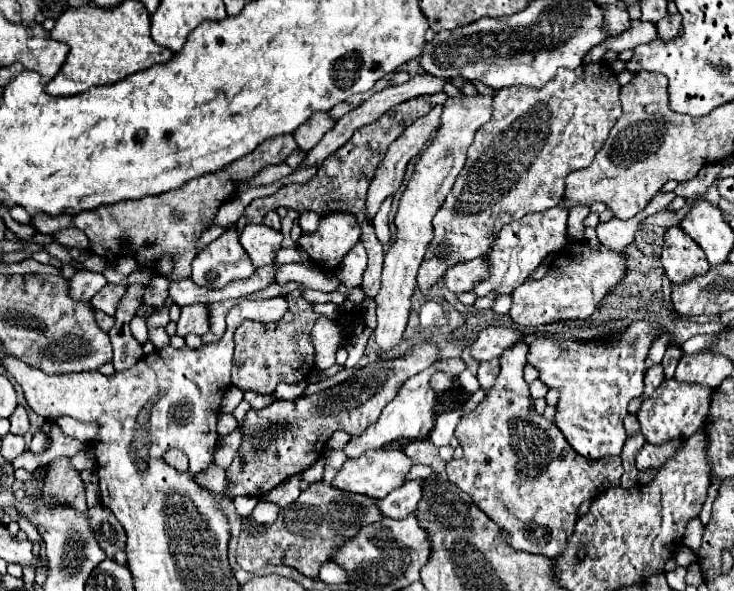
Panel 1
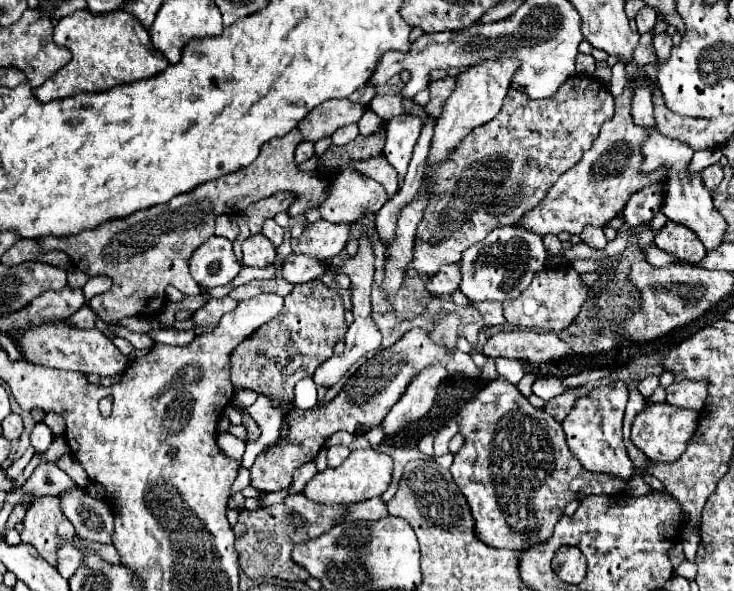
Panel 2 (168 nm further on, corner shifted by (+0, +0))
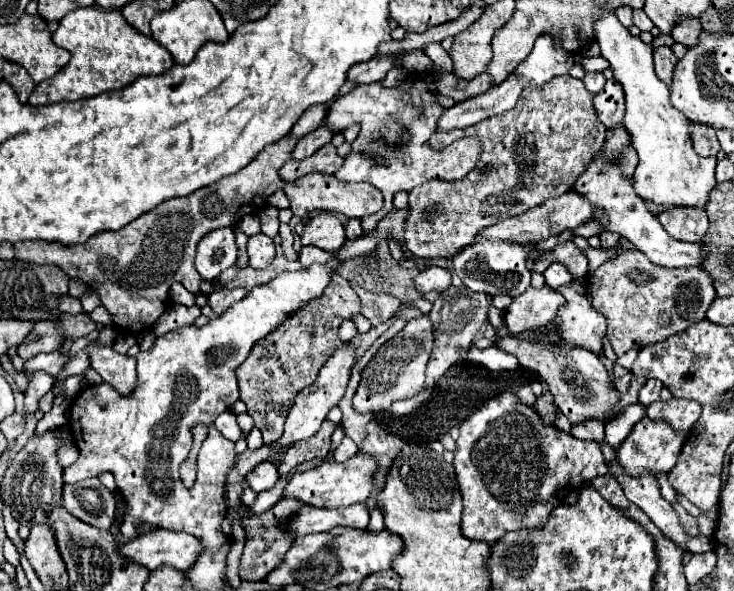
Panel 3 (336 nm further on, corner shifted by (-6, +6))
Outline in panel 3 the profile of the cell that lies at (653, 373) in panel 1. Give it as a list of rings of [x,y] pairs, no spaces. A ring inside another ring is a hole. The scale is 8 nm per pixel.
[[[654,379],[646,381],[646,385],[640,389],[638,403],[640,403],[640,405],[644,405],[644,407],[652,405],[654,401],[658,401],[658,399],[660,399],[660,391],[662,391],[662,383],[660,383],[660,381],[654,381]]]

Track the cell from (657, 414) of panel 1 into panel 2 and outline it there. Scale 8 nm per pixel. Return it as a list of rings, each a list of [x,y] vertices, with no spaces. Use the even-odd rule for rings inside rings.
[[[666,401],[650,403],[634,417],[632,441],[652,461],[674,461],[684,453],[688,439],[694,435],[698,417],[700,417],[700,411],[694,411],[694,409],[674,407]]]

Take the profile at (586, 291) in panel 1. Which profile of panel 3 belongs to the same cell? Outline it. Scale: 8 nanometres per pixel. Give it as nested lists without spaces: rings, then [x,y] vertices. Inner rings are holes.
[[[548,285],[542,289],[530,287],[526,293],[514,297],[510,307],[504,311],[504,323],[510,335],[518,337],[524,331],[552,323],[562,301],[564,297]]]

